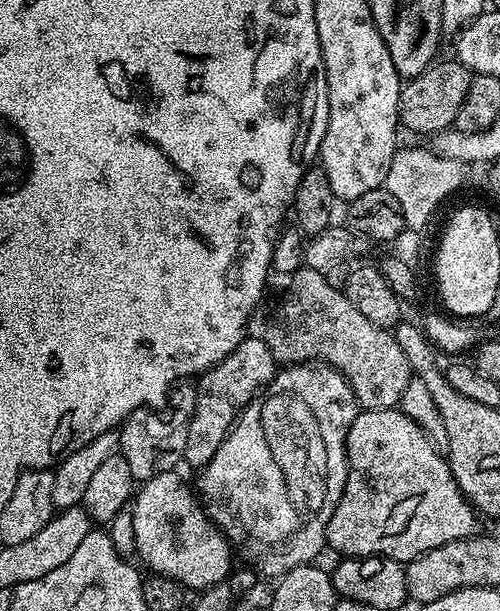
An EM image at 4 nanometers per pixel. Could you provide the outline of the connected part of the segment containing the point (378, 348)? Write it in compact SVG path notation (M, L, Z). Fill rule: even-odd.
M308 265L301 269L291 276L286 295L264 331L275 362L306 364L311 360L321 360L345 376L362 410L395 409L402 401L412 373L393 333L368 320L345 292L328 284L323 271Z

